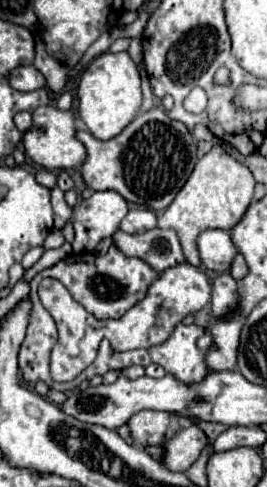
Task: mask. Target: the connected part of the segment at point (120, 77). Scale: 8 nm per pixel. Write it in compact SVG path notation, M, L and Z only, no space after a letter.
M105 52L97 56L81 74L79 82L79 118L85 122L89 132L99 140L115 138L125 126L133 122L137 116L143 96L141 96L141 76L137 64L129 58L127 52L111 54Z

